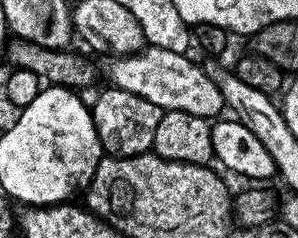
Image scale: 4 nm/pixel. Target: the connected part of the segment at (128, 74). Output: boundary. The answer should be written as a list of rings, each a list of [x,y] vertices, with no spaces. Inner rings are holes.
[[[148,46],[133,56],[113,59],[108,68],[108,76],[115,87],[130,94],[138,94],[146,98],[146,102],[154,102],[154,106],[164,112],[185,112],[211,121],[225,111],[222,90],[218,90],[218,86],[204,73],[203,67],[199,63],[195,64],[190,57],[183,52]]]

